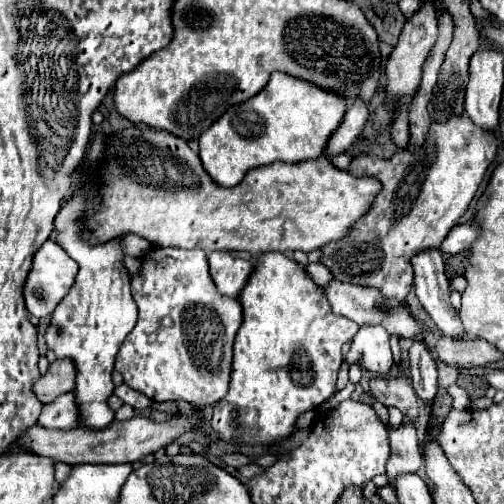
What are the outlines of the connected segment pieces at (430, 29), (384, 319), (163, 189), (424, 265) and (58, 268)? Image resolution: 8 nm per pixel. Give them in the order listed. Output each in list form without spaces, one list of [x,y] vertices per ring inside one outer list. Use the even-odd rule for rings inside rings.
[[[421,1],[419,3],[419,9],[409,17],[405,19],[405,25],[401,29],[401,35],[399,35],[399,43],[395,45],[387,65],[385,65],[385,71],[387,71],[387,91],[389,95],[399,95],[401,97],[401,107],[397,111],[397,117],[391,125],[391,137],[393,141],[399,145],[399,147],[405,147],[407,145],[407,139],[409,139],[409,129],[407,129],[407,105],[409,105],[409,99],[411,95],[417,91],[419,87],[419,79],[421,79],[421,67],[431,51],[431,47],[435,45],[435,39],[437,39],[437,33],[439,33],[439,17],[437,17],[437,9],[433,5],[433,1]]]
[[[331,279],[325,287],[321,287],[333,313],[335,315],[343,315],[359,325],[369,323],[369,325],[383,325],[389,333],[399,335],[399,337],[417,337],[423,329],[421,323],[405,309],[403,303],[397,303],[395,299],[385,299],[379,291],[371,289],[371,287],[359,287],[359,285],[351,285],[351,283],[339,283],[337,279]]]
[[[129,127],[129,129],[123,129],[121,133],[117,135],[109,135],[109,145],[107,145],[107,161],[103,165],[103,171],[101,171],[101,181],[105,185],[105,191],[103,191],[103,207],[99,211],[95,211],[95,215],[89,215],[91,219],[87,219],[87,227],[93,231],[93,237],[91,237],[91,243],[105,243],[113,237],[121,237],[121,235],[127,235],[127,233],[137,233],[145,239],[149,239],[153,245],[159,245],[159,247],[183,247],[183,249],[193,249],[193,247],[199,247],[203,251],[247,251],[251,255],[261,255],[261,253],[267,253],[267,251],[281,251],[281,253],[287,253],[287,251],[315,251],[315,249],[321,249],[325,247],[327,243],[333,243],[333,241],[339,241],[343,239],[343,235],[347,235],[347,231],[351,231],[351,227],[371,209],[371,203],[375,201],[375,195],[379,195],[381,191],[381,183],[379,179],[375,177],[357,177],[357,175],[351,175],[349,171],[343,171],[343,169],[337,169],[333,167],[333,163],[325,157],[319,157],[319,159],[307,159],[307,163],[295,163],[295,165],[289,165],[289,163],[271,163],[271,167],[255,167],[251,171],[247,171],[247,175],[243,177],[243,181],[235,187],[229,187],[229,189],[223,189],[223,187],[217,187],[211,177],[205,173],[203,165],[201,165],[201,159],[197,153],[193,153],[187,145],[187,141],[167,133],[167,131],[159,131],[159,129],[135,129],[135,127]]]
[[[439,249],[423,251],[413,257],[415,293],[433,319],[435,327],[449,339],[463,339],[463,325],[459,313],[449,301],[449,279],[445,275],[445,261]]]
[[[45,241],[43,247],[35,253],[33,257],[33,267],[29,271],[29,277],[25,281],[25,305],[27,305],[27,311],[35,317],[49,317],[55,307],[59,305],[59,301],[69,293],[73,281],[75,281],[75,275],[77,275],[77,263],[53,241]]]

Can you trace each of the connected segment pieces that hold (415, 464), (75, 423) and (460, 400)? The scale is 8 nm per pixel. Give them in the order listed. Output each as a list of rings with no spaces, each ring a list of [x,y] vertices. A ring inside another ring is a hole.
[[[407,421],[399,429],[389,427],[389,439],[391,439],[391,459],[387,461],[387,477],[389,477],[389,485],[393,487],[399,475],[417,473],[423,459],[413,423]]]
[[[75,393],[59,395],[53,403],[43,405],[43,411],[39,415],[39,425],[47,429],[77,429],[81,425],[79,419],[79,405],[75,399]]]
[[[451,385],[447,391],[449,391],[449,395],[453,397],[453,407],[455,407],[455,409],[469,409],[471,399],[469,399],[469,395],[467,395],[461,387]]]

